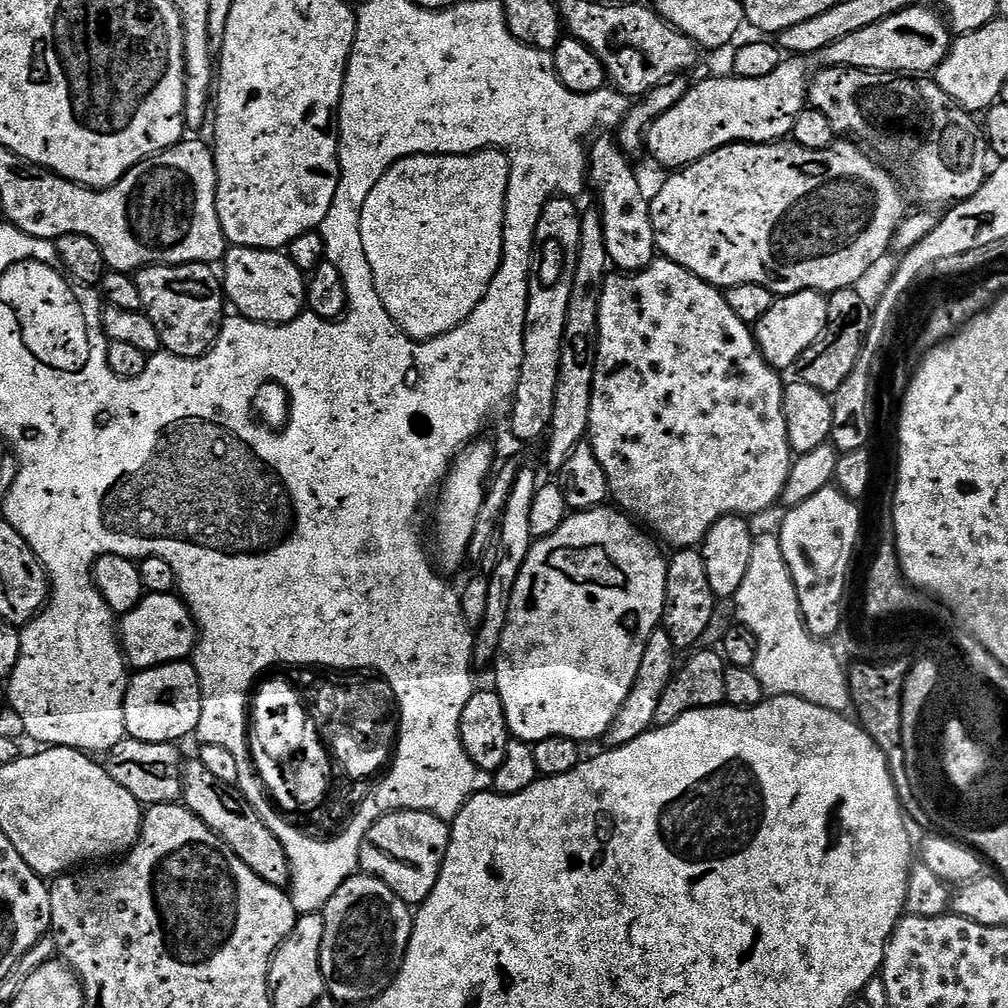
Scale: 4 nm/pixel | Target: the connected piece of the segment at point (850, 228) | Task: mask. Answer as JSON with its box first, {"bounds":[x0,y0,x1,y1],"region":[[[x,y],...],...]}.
{"bounds":[650,142,910,297],"region":[[[773,142],[771,144],[726,144],[724,147],[706,154],[700,160],[686,168],[673,171],[672,176],[650,200],[652,209],[652,225],[656,235],[656,247],[659,255],[665,260],[672,260],[678,266],[690,270],[707,284],[715,288],[727,290],[743,284],[766,286],[777,297],[798,294],[802,290],[831,294],[843,288],[853,287],[878,258],[889,255],[894,234],[900,228],[905,216],[909,215],[910,207],[904,201],[896,180],[884,168],[879,168],[864,152],[859,152],[852,142],[837,142],[830,148],[822,150],[806,150],[795,142]]]}

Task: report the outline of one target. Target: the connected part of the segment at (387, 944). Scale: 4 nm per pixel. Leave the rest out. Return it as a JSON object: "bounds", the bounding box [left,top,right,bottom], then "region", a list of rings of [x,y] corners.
{"bounds":[322,874,413,1006],"region":[[[357,874],[338,886],[334,898],[326,902],[322,915],[326,922],[326,934],[322,937],[322,978],[326,978],[328,993],[340,1006],[367,1005],[368,1001],[382,995],[400,972],[412,933],[413,909],[398,898],[386,882],[367,874]]]}

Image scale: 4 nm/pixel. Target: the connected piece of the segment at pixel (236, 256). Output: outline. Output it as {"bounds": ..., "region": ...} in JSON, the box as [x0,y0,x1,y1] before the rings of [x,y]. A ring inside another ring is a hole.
{"bounds":[222,247,308,324],"region":[[[229,247],[222,261],[222,283],[227,303],[247,320],[263,324],[289,324],[304,315],[308,307],[306,273],[298,270],[283,251]]]}

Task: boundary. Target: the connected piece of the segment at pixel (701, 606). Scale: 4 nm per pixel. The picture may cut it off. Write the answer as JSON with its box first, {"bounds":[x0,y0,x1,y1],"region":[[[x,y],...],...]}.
{"bounds":[663,548,717,650],"region":[[[681,548],[673,551],[668,560],[668,581],[666,582],[666,602],[664,603],[663,631],[670,634],[673,649],[692,650],[699,645],[702,633],[710,618],[714,618],[717,606],[714,590],[710,590],[710,577],[706,575],[706,562],[696,548]]]}

